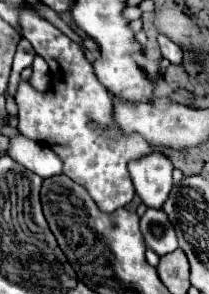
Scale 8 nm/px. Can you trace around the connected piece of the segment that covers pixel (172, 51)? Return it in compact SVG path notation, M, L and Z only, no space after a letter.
M163 34L157 36L157 42L159 42L163 58L167 58L171 64L181 66L181 62L183 62L183 50L175 42L171 42L167 36L163 36Z

